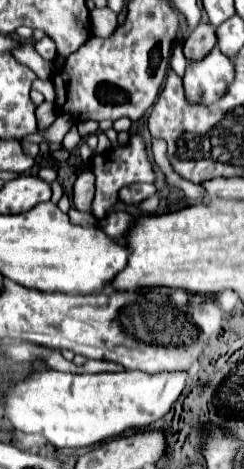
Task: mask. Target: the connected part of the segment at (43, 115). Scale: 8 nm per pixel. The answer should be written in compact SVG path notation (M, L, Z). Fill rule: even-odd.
M42 102L38 108L36 108L36 118L38 118L38 130L40 132L46 132L52 122L56 120L58 112L56 112L56 106L54 102Z

